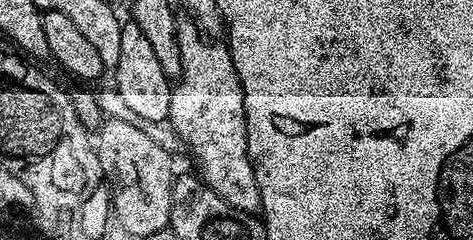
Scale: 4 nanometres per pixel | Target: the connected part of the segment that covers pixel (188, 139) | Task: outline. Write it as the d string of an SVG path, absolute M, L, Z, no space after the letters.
M189 18L177 21L179 54L181 55L181 74L176 77L171 94L171 110L168 123L175 130L178 141L189 147L193 160L197 163L196 171L223 202L227 202L236 212L256 213L261 207L259 182L253 173L253 163L247 154L247 122L245 121L245 95L235 70L228 47L224 43L206 38L196 23Z

